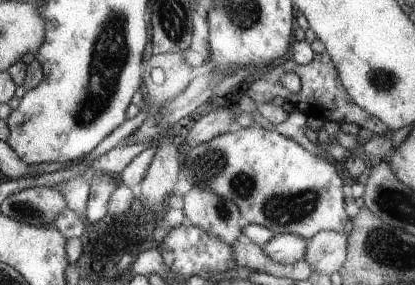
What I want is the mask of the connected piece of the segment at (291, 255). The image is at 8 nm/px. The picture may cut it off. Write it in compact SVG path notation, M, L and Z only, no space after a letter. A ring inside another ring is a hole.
M275 234L273 239L263 245L263 253L279 265L292 264L305 257L308 239L293 234Z

